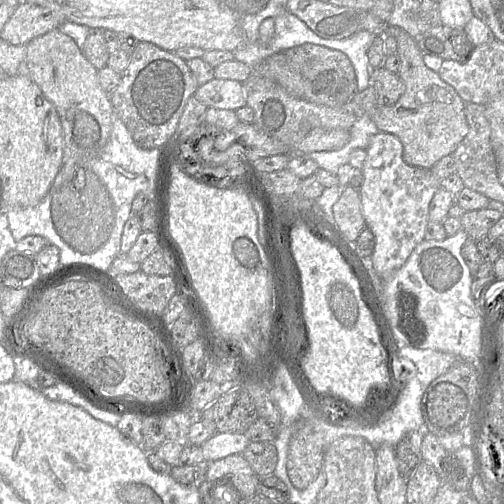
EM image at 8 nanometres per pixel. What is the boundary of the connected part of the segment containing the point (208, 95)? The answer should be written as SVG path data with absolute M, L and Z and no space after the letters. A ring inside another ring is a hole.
M214 78L198 87L194 97L207 108L236 111L247 106L244 85L235 80Z

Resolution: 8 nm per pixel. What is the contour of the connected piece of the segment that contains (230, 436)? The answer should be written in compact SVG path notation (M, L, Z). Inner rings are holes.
M215 433L201 445L207 463L223 459L229 455L242 454L250 440L244 433Z

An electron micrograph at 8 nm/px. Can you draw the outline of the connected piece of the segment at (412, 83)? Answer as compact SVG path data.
M387 26L386 34L391 34L397 41L397 55L401 65L398 71L405 85L405 91L400 99L391 106L375 105L368 110L368 115L380 132L396 136L403 145L403 160L410 166L431 169L443 157L452 154L469 132L465 115L465 102L455 89L444 82L438 73L428 68L424 62L424 54L419 49L415 39L398 27Z

